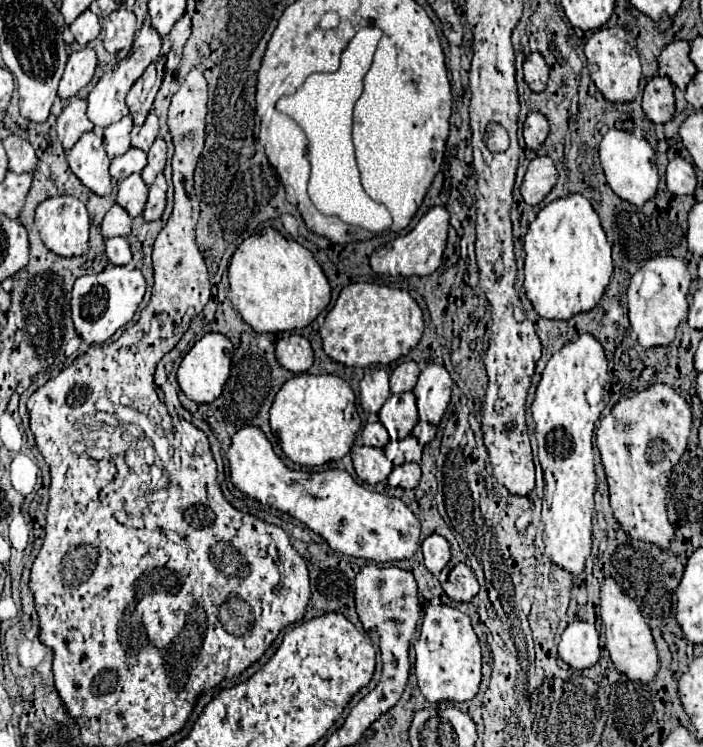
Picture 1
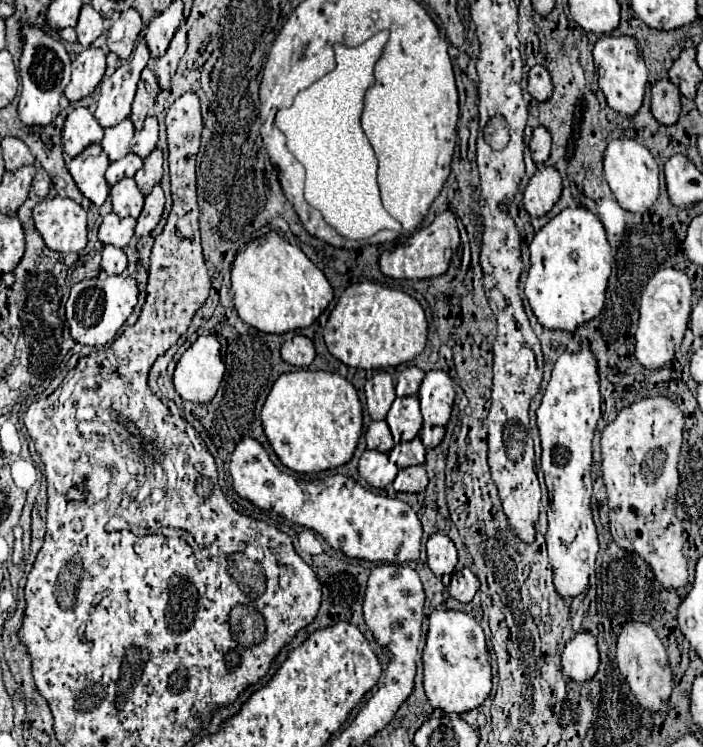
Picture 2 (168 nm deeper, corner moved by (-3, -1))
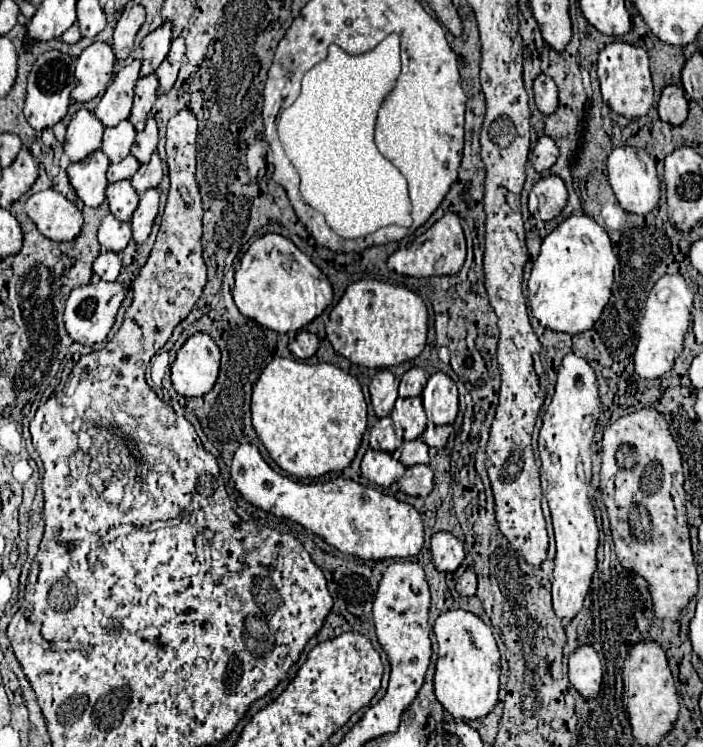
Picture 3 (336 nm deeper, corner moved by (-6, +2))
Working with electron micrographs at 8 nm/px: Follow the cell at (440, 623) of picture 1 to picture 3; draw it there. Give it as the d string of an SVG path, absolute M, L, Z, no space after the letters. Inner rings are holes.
M453 609L441 613L433 625L439 643L435 663L435 697L455 719L481 719L489 715L497 703L499 693L499 649L493 639L491 627L485 625L475 613Z

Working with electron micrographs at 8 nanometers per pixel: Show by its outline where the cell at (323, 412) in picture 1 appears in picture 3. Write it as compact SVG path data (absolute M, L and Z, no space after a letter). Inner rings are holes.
M275 359L261 371L251 397L251 415L253 415L253 427L267 447L271 459L287 473L301 477L301 479L313 479L331 471L345 469L363 439L363 433L367 429L367 403L361 391L361 385L355 377L345 373L343 369L329 365L329 363L303 363L295 359Z

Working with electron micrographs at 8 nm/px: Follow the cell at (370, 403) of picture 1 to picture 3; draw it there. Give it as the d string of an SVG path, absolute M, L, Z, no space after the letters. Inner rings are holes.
M387 369L379 371L371 379L369 393L371 393L371 405L373 405L377 417L387 417L391 413L395 399L397 399L397 387L399 387L399 381Z

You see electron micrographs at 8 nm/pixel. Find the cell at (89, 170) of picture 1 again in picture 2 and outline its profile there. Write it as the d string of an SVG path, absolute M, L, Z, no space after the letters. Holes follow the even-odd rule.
M100 144L88 146L82 154L68 160L68 170L78 186L78 190L96 206L102 206L108 198L110 186L106 184L104 172L108 168L108 156Z

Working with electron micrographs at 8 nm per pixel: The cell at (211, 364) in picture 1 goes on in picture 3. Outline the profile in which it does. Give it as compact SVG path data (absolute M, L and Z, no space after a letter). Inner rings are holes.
M195 333L183 343L171 365L173 389L183 397L203 397L217 381L219 359L217 343L207 333Z

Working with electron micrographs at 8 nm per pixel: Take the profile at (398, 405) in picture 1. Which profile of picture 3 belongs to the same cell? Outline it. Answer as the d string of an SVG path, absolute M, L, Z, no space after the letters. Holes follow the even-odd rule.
M398 397L391 413L391 419L393 419L395 428L403 429L404 441L413 441L421 437L421 433L425 431L425 423L427 423L421 397Z

